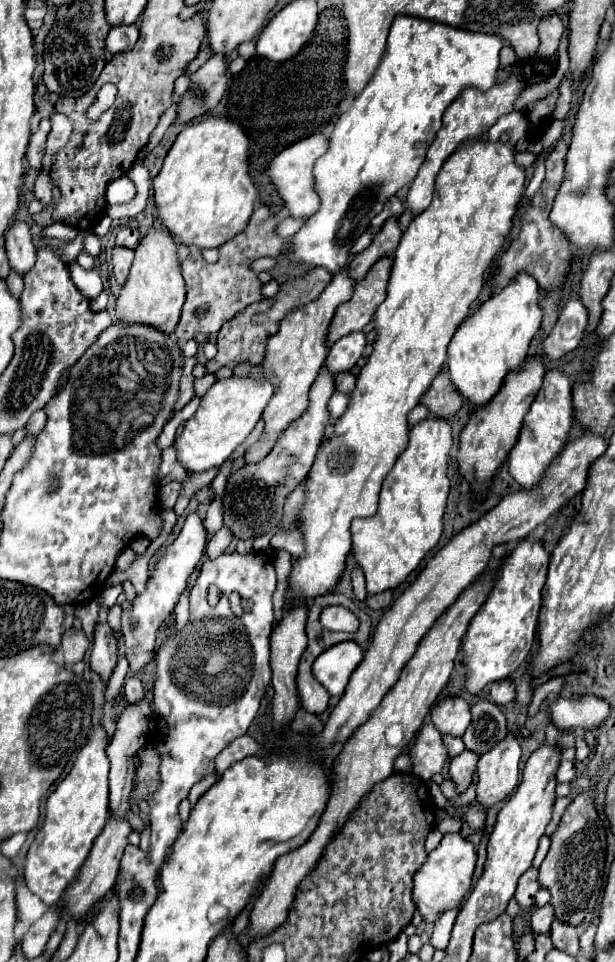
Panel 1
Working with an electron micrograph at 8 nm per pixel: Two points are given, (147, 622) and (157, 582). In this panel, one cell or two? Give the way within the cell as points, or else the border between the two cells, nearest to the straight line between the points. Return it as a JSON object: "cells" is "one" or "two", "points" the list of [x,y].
{"cells":"one","points":[[160,603]]}

